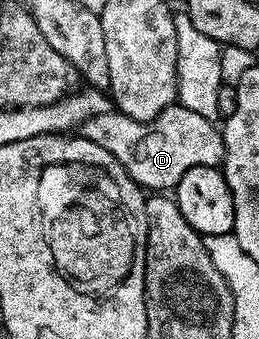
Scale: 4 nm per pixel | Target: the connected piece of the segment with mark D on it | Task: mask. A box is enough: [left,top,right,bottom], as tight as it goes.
[79,103,225,191]

